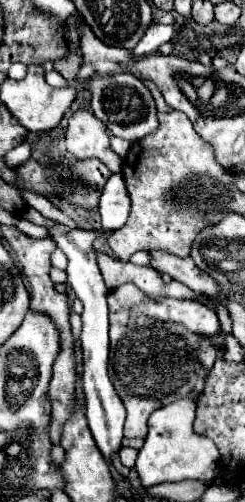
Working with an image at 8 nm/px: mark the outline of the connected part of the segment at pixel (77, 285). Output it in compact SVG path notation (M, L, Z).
M55 224L49 228L49 236L55 240L57 248L63 250L67 256L67 284L83 302L83 328L81 328L81 348L83 348L83 390L85 390L85 416L91 428L91 434L107 460L121 448L123 440L123 422L125 422L125 408L119 400L109 374L107 374L107 360L109 360L109 308L107 308L107 286L101 278L93 240L97 238L95 232L83 228L69 228L63 224Z

